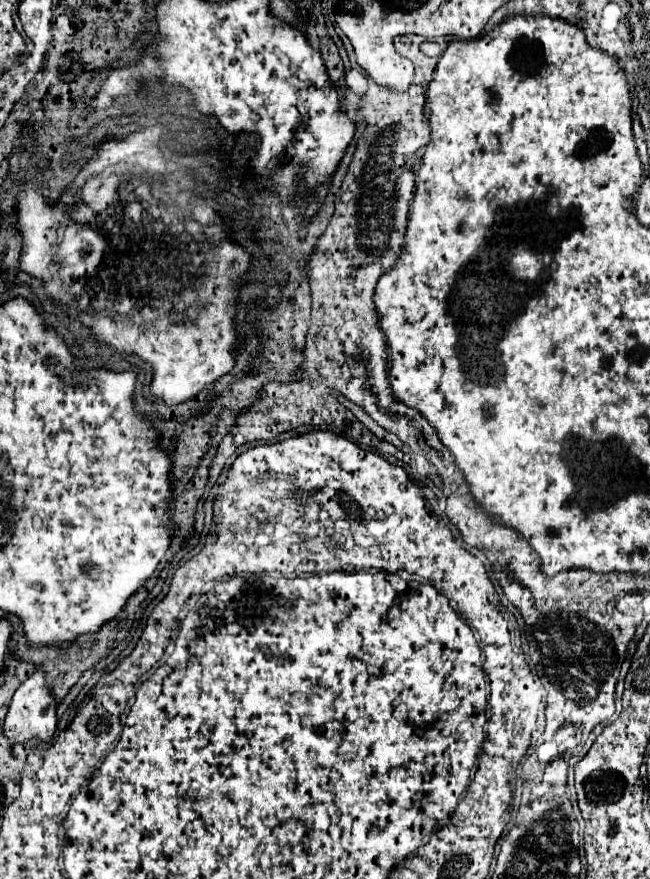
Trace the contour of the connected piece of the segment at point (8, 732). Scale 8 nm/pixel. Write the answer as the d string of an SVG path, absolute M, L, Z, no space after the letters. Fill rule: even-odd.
M41 670L33 672L15 692L9 712L3 722L3 738L9 738L19 744L29 744L29 742L49 742L55 734L57 728L57 716L55 716L55 698L51 696L51 690L45 684L45 676Z

